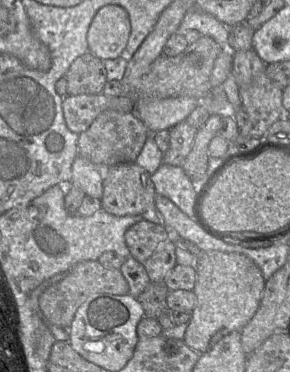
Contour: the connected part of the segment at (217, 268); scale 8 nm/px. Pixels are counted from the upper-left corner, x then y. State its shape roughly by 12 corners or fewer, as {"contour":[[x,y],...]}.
{"contour":[[244,254],[196,256],[183,341],[204,353],[241,331],[266,280]]}

